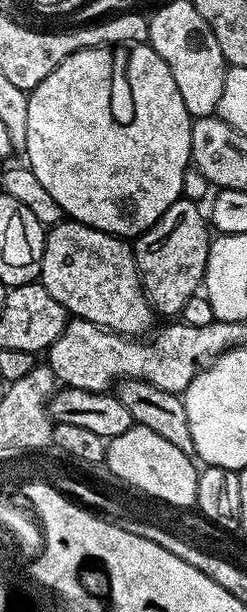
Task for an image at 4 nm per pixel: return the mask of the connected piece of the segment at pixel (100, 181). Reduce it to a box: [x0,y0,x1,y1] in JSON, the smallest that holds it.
[22,42,194,238]

